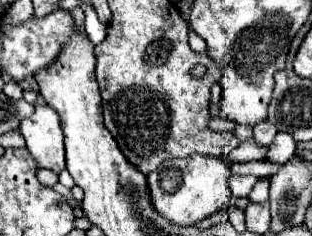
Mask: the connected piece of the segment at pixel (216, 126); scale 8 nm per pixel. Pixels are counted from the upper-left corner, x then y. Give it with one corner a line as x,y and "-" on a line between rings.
216,117
216,119
210,119
210,121
208,121
208,127
210,127
212,131
218,131
218,133
230,133
230,131
234,131
236,125
232,125
232,123
226,121
226,119

